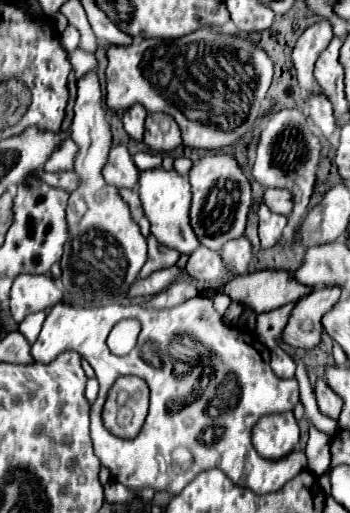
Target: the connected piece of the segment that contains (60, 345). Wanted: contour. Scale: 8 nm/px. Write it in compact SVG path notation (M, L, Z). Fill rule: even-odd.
M192 298L170 310L146 310L146 308L140 308L138 304L122 306L118 302L102 308L56 304L54 308L48 310L42 332L38 340L32 344L30 354L34 362L48 364L64 350L76 350L80 356L88 360L88 364L96 372L96 378L100 382L100 392L96 402L90 406L90 436L94 442L94 454L100 458L104 466L110 468L112 478L116 482L122 482L132 492L138 492L142 488L154 488L154 490L166 490L172 495L178 495L180 490L184 490L184 486L192 482L192 478L196 478L200 472L218 468L228 478L234 478L234 484L246 486L254 494L272 494L272 492L278 492L286 482L290 482L300 470L308 468L304 452L294 450L294 446L300 440L300 432L298 432L294 414L288 412L288 410L294 410L294 406L300 402L300 388L296 384L296 378L290 378L290 380L278 378L270 368L268 350L260 346L254 338L250 340L250 334L246 334L242 328L226 326L220 314L214 310L210 298ZM126 318L134 318L142 324L140 338L134 352L130 352L128 356L114 356L106 346L106 338L112 326L118 320L126 320ZM126 374L140 376L150 386L148 418L146 418L146 424L142 426L142 432L132 440L114 438L102 426L103 420L100 416L102 404L110 386L116 382L116 378Z

